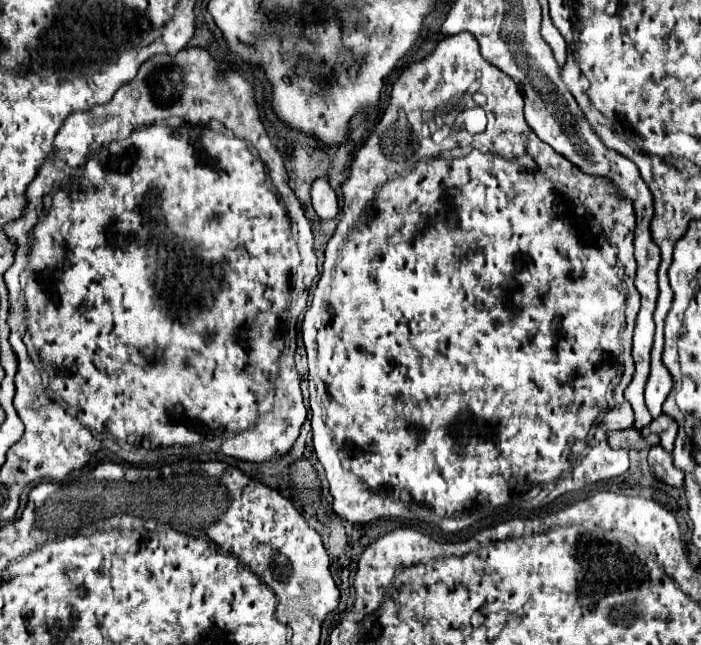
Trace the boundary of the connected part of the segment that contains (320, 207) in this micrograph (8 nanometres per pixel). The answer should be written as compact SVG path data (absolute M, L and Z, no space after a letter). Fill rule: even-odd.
M316 179L312 185L312 205L322 221L330 221L340 213L338 197L328 185L328 179Z

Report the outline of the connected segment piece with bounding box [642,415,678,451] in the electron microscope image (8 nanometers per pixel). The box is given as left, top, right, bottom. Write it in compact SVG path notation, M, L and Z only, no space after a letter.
M660 415L656 417L648 427L642 429L642 433L648 437L650 433L658 433L660 439L662 439L662 447L666 451L672 451L674 449L674 439L676 439L676 433L678 433L678 425L674 419L670 419L668 415Z

